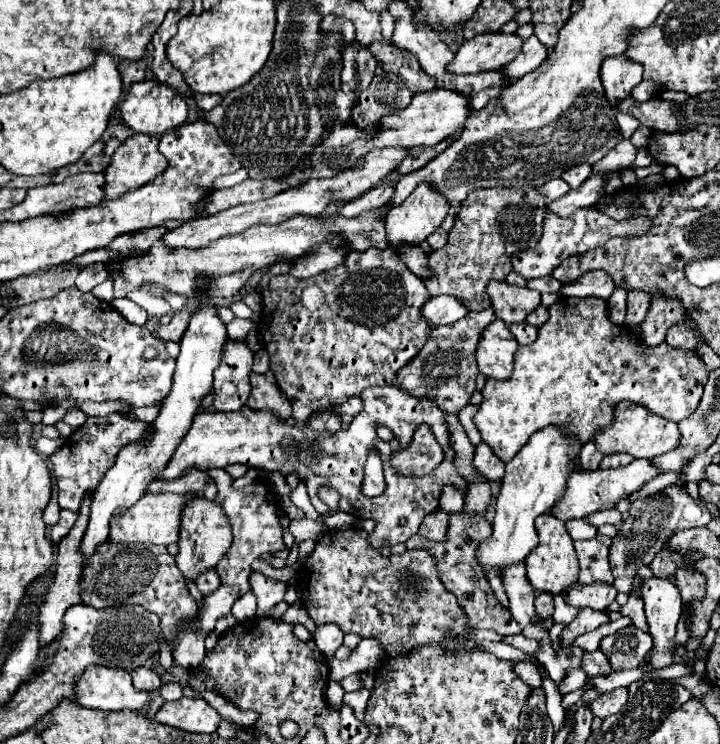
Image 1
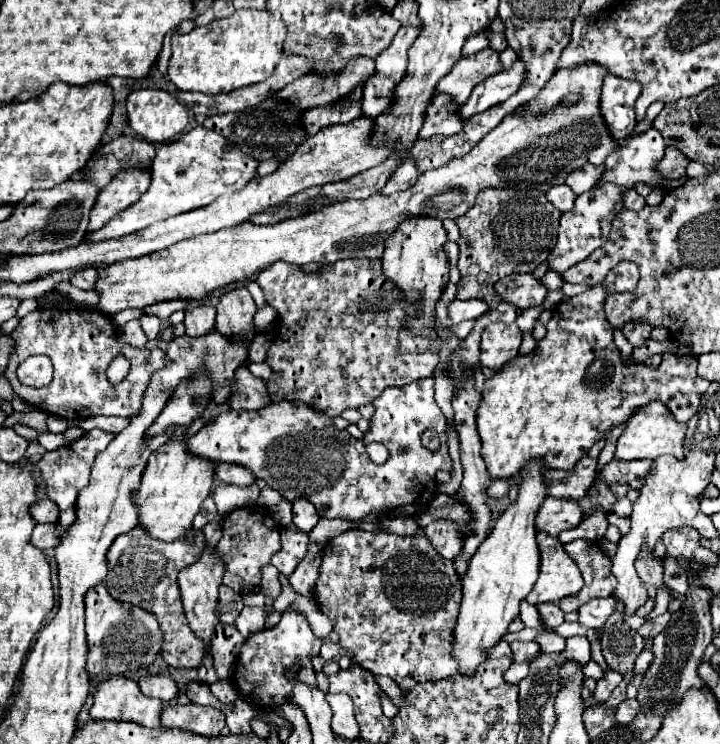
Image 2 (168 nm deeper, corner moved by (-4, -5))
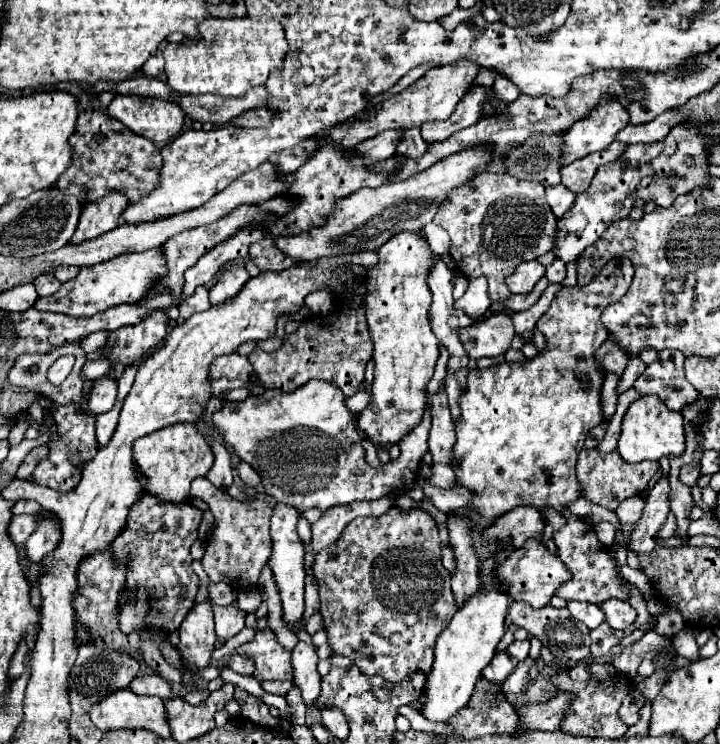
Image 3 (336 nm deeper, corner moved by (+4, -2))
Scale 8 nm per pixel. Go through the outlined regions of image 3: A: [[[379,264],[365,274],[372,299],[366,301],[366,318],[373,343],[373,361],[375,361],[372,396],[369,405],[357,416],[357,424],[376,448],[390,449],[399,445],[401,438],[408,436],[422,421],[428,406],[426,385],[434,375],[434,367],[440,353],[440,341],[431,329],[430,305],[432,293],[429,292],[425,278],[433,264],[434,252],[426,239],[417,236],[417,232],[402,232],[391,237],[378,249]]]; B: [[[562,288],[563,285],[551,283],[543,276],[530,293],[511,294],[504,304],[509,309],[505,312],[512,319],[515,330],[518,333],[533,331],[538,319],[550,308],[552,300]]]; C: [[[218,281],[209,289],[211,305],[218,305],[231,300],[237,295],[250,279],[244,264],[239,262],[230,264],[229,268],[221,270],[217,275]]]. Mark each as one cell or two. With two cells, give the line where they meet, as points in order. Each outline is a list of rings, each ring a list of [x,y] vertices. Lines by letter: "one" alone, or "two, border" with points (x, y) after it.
A: one
B: two, border (551, 284), (528, 308), (521, 311), (508, 310)
C: one

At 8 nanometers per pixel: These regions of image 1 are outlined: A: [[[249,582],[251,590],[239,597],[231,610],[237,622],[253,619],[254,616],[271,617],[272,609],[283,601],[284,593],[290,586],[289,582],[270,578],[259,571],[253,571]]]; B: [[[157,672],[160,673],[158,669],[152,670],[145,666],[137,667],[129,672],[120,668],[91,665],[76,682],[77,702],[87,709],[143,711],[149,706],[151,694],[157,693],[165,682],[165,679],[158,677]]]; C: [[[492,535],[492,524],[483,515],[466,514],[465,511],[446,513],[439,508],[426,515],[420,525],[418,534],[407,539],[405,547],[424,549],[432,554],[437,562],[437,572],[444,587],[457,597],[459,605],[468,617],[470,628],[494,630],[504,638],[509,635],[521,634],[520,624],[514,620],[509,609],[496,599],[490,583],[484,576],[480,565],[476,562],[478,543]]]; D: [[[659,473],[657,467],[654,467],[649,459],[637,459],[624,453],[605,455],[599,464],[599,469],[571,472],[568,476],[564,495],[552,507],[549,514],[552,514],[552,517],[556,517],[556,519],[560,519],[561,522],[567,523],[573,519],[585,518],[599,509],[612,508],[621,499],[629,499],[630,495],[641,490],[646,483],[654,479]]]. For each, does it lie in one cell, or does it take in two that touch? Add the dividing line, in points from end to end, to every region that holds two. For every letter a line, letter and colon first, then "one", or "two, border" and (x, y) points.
A: two, border (251, 590), (256, 597), (257, 615)
B: two, border (131, 672), (132, 684), (136, 688), (147, 690), (151, 693)
C: two, border (449, 514), (446, 535), (442, 541), (434, 542), (417, 534)
D: two, border (634, 460), (624, 466), (599, 469)

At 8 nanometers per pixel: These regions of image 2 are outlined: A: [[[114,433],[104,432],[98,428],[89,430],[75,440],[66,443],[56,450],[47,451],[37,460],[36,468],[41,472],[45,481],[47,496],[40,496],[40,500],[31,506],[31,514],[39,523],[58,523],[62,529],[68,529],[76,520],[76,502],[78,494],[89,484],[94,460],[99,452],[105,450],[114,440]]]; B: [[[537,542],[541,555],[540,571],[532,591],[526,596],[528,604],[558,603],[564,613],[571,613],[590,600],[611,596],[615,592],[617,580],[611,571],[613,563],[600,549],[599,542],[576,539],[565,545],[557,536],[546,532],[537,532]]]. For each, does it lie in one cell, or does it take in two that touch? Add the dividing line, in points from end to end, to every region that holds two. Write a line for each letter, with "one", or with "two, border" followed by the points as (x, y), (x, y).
A: two, border (47, 496), (59, 509), (57, 522)
B: two, border (565, 545), (565, 551), (579, 570), (582, 584), (575, 594), (567, 595), (558, 602)

